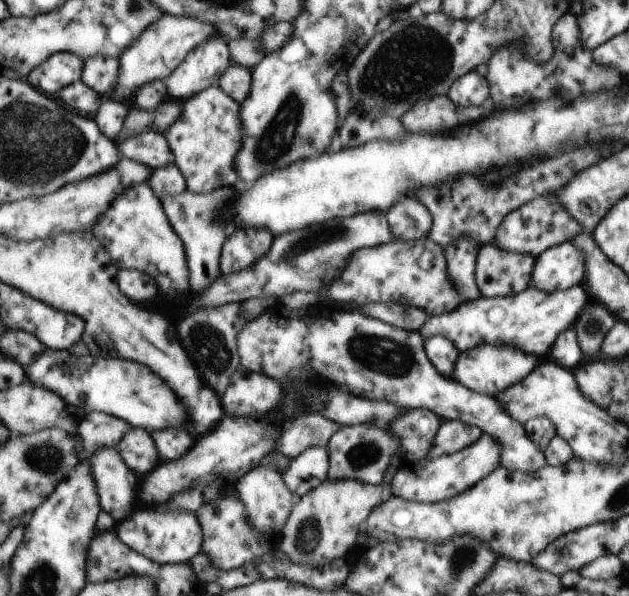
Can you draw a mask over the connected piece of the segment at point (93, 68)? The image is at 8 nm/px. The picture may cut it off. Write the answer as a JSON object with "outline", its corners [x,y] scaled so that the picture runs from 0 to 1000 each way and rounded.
{"outline":[[[151,94],[135,102],[130,136],[162,163],[169,163],[184,154],[191,121],[189,99]]]}

